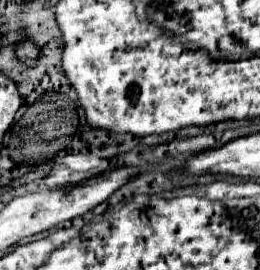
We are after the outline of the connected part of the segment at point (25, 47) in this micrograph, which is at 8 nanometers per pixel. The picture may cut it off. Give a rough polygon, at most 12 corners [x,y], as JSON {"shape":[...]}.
{"shape":[[29,41],[17,47],[21,61],[37,59],[39,47]]}

